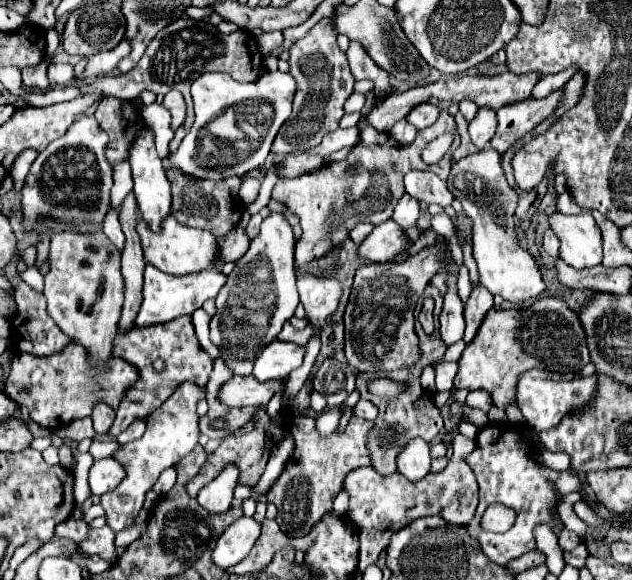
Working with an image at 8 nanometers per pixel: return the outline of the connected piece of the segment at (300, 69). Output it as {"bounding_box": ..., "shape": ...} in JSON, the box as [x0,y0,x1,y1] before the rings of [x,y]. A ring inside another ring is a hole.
{"bounding_box":[273,18,353,156],"shape":[[[321,18],[301,40],[289,48],[289,74],[297,82],[293,112],[287,118],[287,124],[279,130],[273,142],[273,154],[285,156],[291,152],[301,152],[303,148],[317,146],[325,134],[339,128],[343,116],[343,104],[353,94],[353,76],[349,72],[347,56],[337,46],[337,32],[331,24],[331,18]],[[301,138],[309,140],[301,140]]]}

